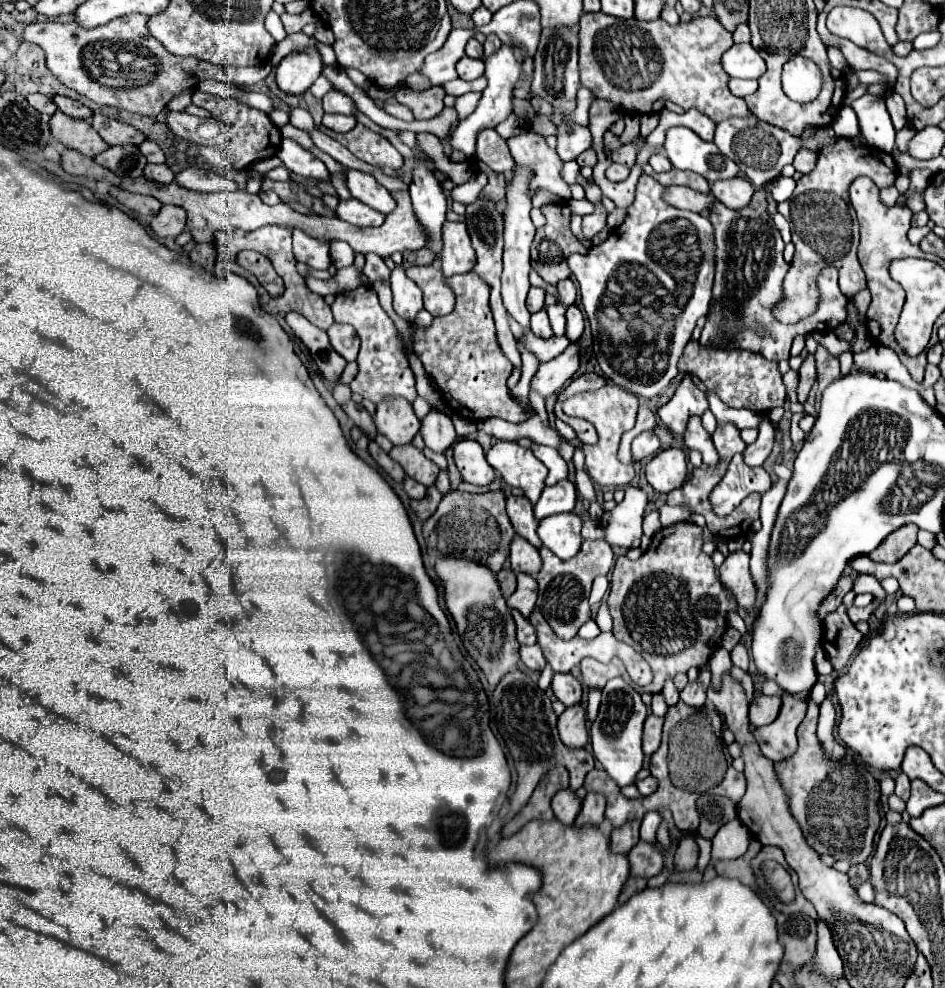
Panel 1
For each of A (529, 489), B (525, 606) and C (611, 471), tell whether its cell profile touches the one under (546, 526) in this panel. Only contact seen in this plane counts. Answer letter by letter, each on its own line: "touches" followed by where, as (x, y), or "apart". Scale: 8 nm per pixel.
A: apart
B: apart
C: apart

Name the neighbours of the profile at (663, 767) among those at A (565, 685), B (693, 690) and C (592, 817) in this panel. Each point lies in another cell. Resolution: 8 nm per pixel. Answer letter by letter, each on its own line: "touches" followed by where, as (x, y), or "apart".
A: apart
B: touches (691, 705)
C: touches (605, 802)

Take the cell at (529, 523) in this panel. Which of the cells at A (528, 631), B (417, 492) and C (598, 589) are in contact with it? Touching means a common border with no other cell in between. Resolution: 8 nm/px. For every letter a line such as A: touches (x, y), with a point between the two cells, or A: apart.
A: apart
B: apart
C: apart

